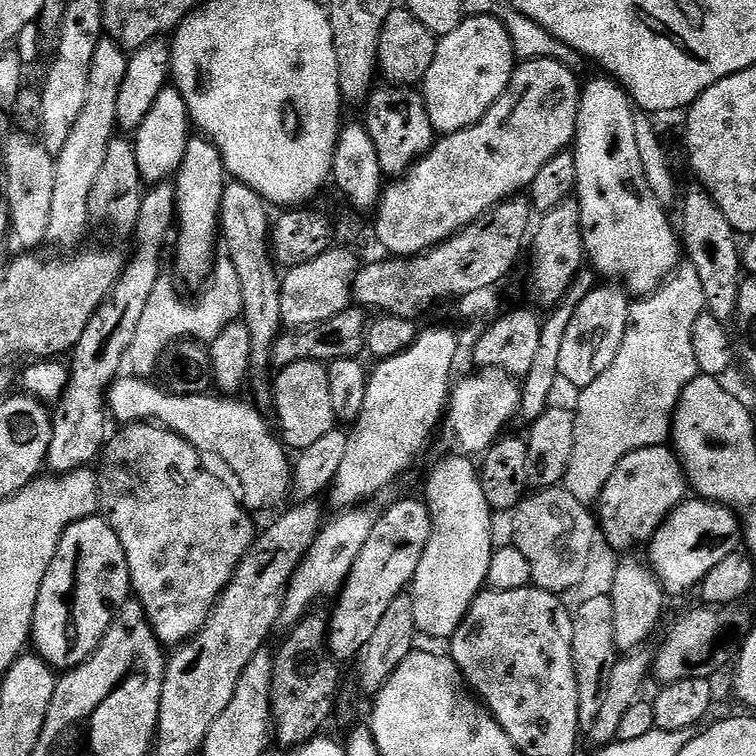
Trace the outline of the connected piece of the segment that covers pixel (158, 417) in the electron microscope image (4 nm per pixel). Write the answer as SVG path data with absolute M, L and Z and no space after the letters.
M121 375L113 380L108 387L107 409L113 421L121 420L119 423L124 426L155 422L168 428L174 434L178 434L184 440L189 440L197 452L201 454L209 452L210 455L225 460L228 463L229 470L236 475L236 480L240 483L241 489L239 488L239 491L242 493L243 503L249 509L268 508L271 504L278 503L284 495L289 495L290 489L293 487L293 461L291 459L288 461L287 454L289 455L289 453L286 451L285 445L281 443L273 429L273 433L268 429L268 424L258 409L243 404L243 399L225 398L220 394L215 394L216 396L212 396L213 394L181 396L159 383L157 383L158 385L151 384L148 378L143 375L132 375L136 376Z

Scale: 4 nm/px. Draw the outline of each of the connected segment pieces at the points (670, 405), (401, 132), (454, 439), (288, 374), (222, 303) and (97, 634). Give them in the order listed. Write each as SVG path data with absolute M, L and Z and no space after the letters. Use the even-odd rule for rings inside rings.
M687 263L684 270L679 271L677 275L666 280L655 292L650 296L637 299L635 303L628 309L628 325L626 326L626 334L622 338L622 346L618 350L618 354L614 358L614 362L610 362L610 366L606 366L604 373L595 380L590 386L579 389L576 400L576 408L574 407L574 415L576 425L574 426L574 446L573 457L570 458L568 469L565 472L562 486L570 494L574 494L574 498L578 498L578 502L592 506L599 501L600 496L604 492L606 482L610 482L610 478L614 474L616 468L622 462L622 458L626 458L626 454L630 454L634 450L642 450L646 446L658 446L659 444L668 444L672 434L672 421L676 414L676 407L682 398L682 394L686 390L686 386L698 374L696 359L694 358L694 322L698 322L698 318L707 309L704 289L702 282L698 276L697 268L692 263Z
M412 86L383 87L377 87L366 101L366 127L370 138L374 138L385 177L399 178L429 152L438 134L432 129L430 114L426 114L423 91Z
M499 368L476 370L473 376L466 377L461 384L459 381L448 397L446 409L448 440L456 447L453 449L469 458L476 458L487 452L507 429L504 427L513 417L517 417L521 389L522 384L517 377L501 372Z
M303 360L285 364L279 370L281 372L276 376L276 388L274 384L276 416L280 419L279 435L289 449L310 447L326 437L326 434L330 434L338 424L334 414L334 398L330 396L327 367L318 360Z
M221 255L212 265L211 280L212 285L205 290L204 296L197 298L196 304L184 300L183 294L168 281L168 278L161 278L156 283L154 291L146 302L146 310L142 310L138 330L134 330L130 349L130 364L136 367L133 369L148 374L151 368L155 369L159 365L164 351L175 340L191 338L201 342L210 342L219 334L221 328L235 324L243 317L242 285L238 278L238 269L228 255ZM208 312L220 312L220 321L207 320Z
M100 514L74 522L66 530L58 546L58 554L54 554L54 562L50 562L50 570L46 570L46 578L38 594L38 606L34 610L32 623L32 640L40 647L37 648L38 655L56 670L76 668L86 663L96 653L116 613L128 603L132 595L126 550L112 525Z

